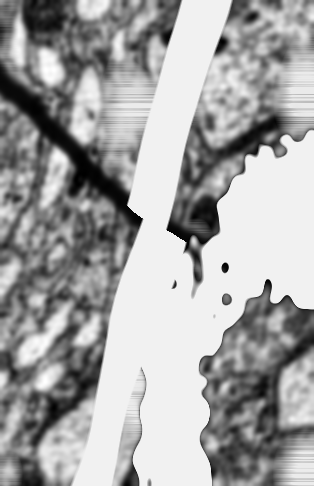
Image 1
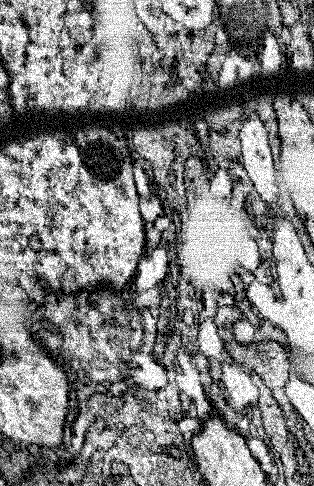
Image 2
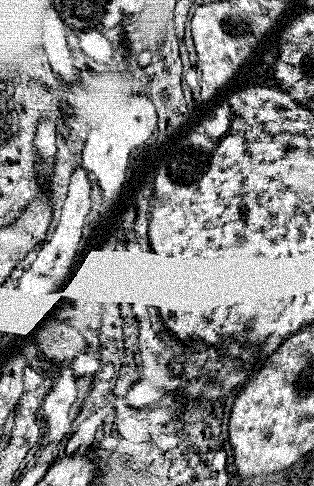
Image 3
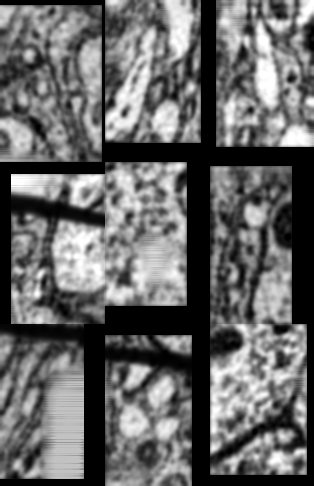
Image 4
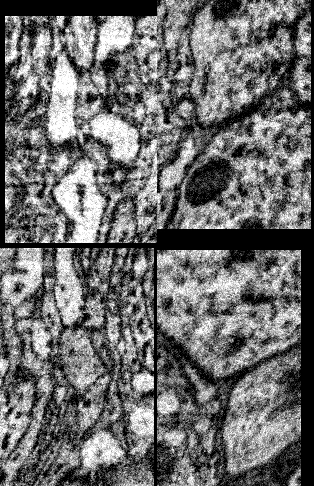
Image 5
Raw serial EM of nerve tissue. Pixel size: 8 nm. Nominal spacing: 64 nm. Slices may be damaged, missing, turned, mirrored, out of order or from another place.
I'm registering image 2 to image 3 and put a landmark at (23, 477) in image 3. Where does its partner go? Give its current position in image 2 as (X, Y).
(272, 461)

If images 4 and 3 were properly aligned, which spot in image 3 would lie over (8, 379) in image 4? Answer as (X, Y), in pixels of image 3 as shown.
(10, 413)

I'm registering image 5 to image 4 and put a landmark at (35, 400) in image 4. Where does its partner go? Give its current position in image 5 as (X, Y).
(54, 430)

